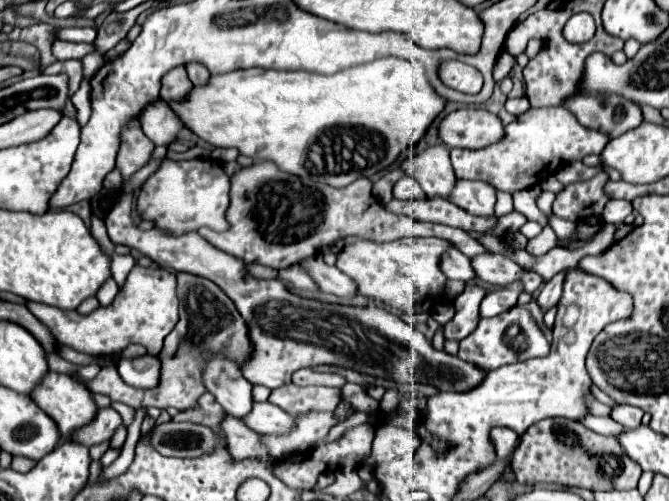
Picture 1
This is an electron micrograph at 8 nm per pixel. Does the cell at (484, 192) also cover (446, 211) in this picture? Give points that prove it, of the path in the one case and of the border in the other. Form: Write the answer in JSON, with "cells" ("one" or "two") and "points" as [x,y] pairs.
{"cells":"two","points":[[449,201],[467,210],[470,214],[484,218],[495,217]]}

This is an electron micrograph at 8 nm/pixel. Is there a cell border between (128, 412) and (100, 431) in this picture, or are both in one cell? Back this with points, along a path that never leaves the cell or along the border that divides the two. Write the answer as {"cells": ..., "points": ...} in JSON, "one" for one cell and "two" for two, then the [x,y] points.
{"cells":"two","points":[[110,407],[114,408],[122,416],[123,426]]}

